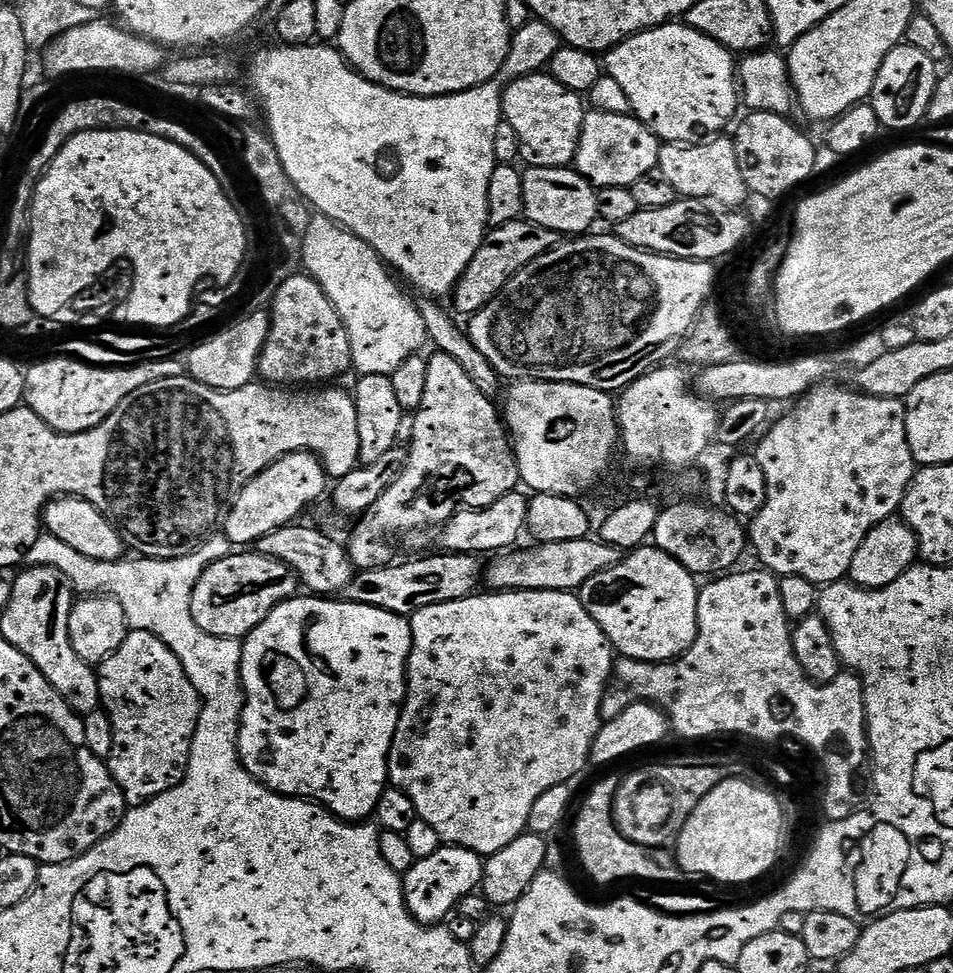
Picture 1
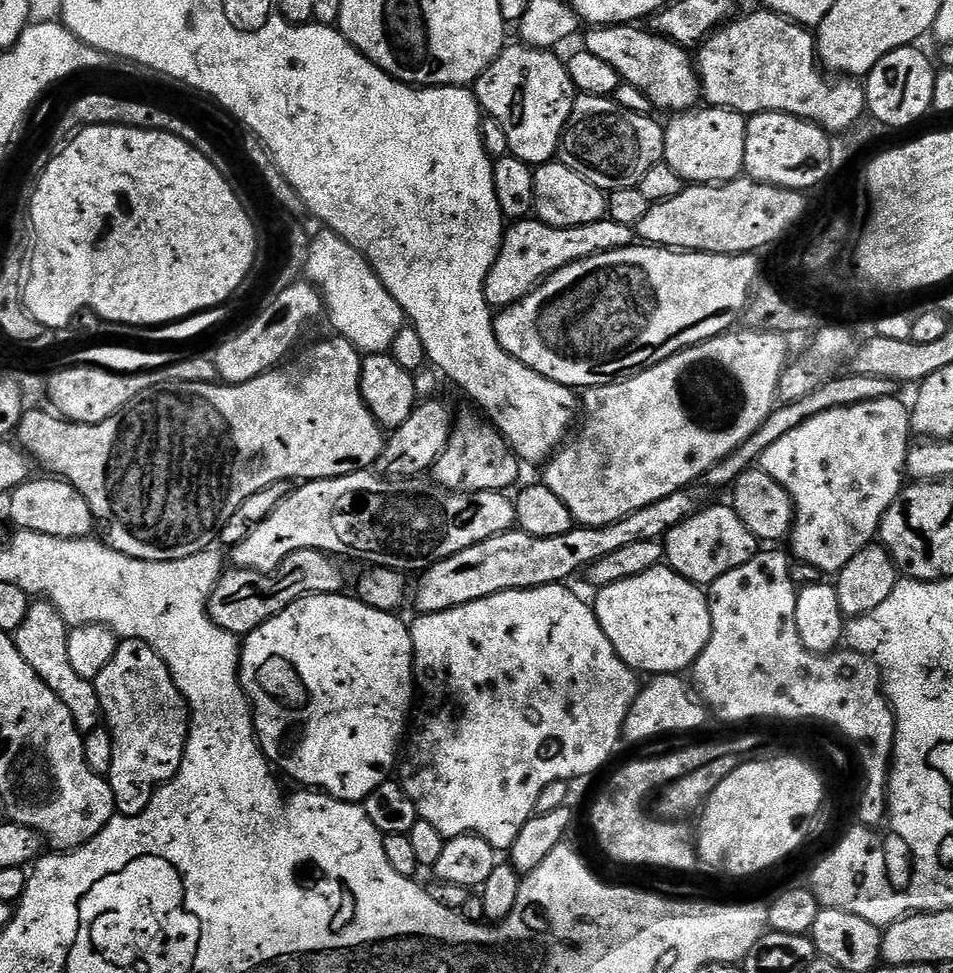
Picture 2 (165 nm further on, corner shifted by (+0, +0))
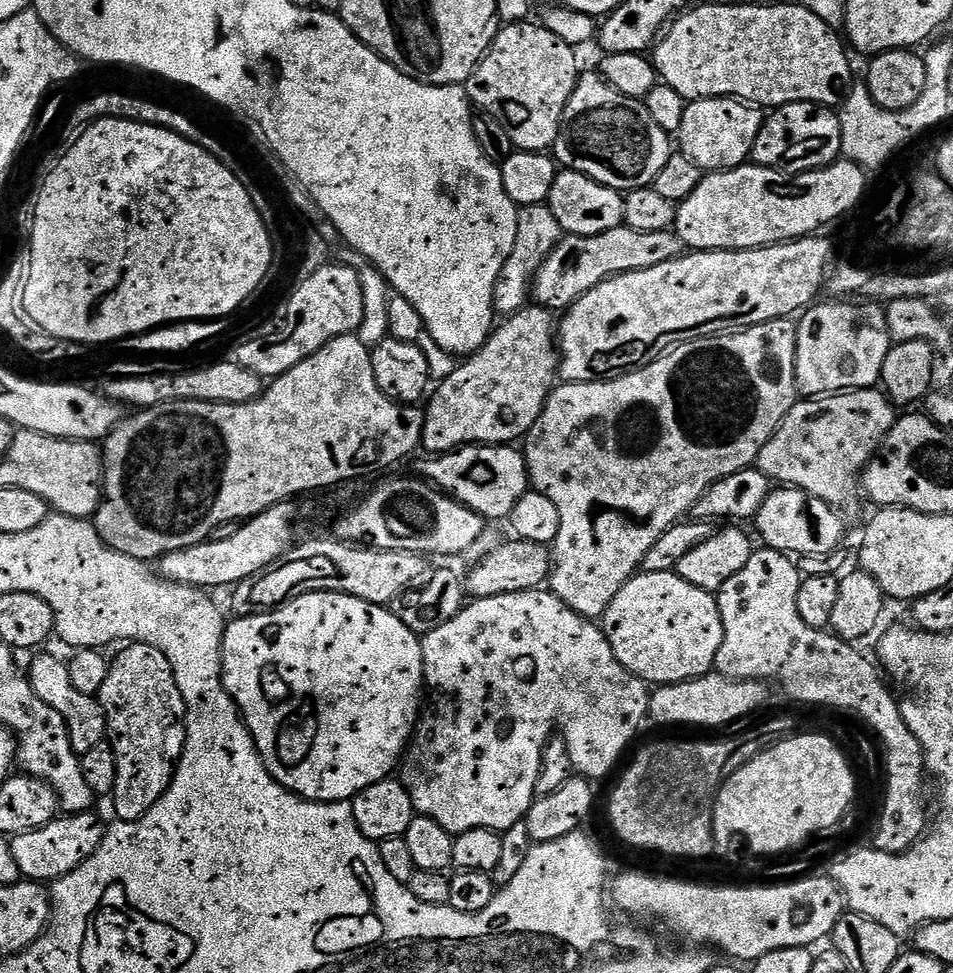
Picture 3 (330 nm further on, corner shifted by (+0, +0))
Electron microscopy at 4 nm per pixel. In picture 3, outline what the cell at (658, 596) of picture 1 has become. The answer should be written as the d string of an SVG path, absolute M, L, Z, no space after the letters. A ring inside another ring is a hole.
M645 572L632 577L614 594L614 602L604 611L602 627L618 662L633 672L639 680L652 686L681 684L687 680L697 680L713 671L718 646L722 646L722 618L720 607L713 593L690 586L675 572Z

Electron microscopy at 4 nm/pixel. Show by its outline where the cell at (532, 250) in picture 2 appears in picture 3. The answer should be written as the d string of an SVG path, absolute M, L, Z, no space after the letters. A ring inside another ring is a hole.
M621 226L593 236L565 235L534 273L535 303L552 310L567 310L574 301L606 282L611 276L650 270L650 266L670 262L675 256L681 255L685 248L672 230L651 232Z

